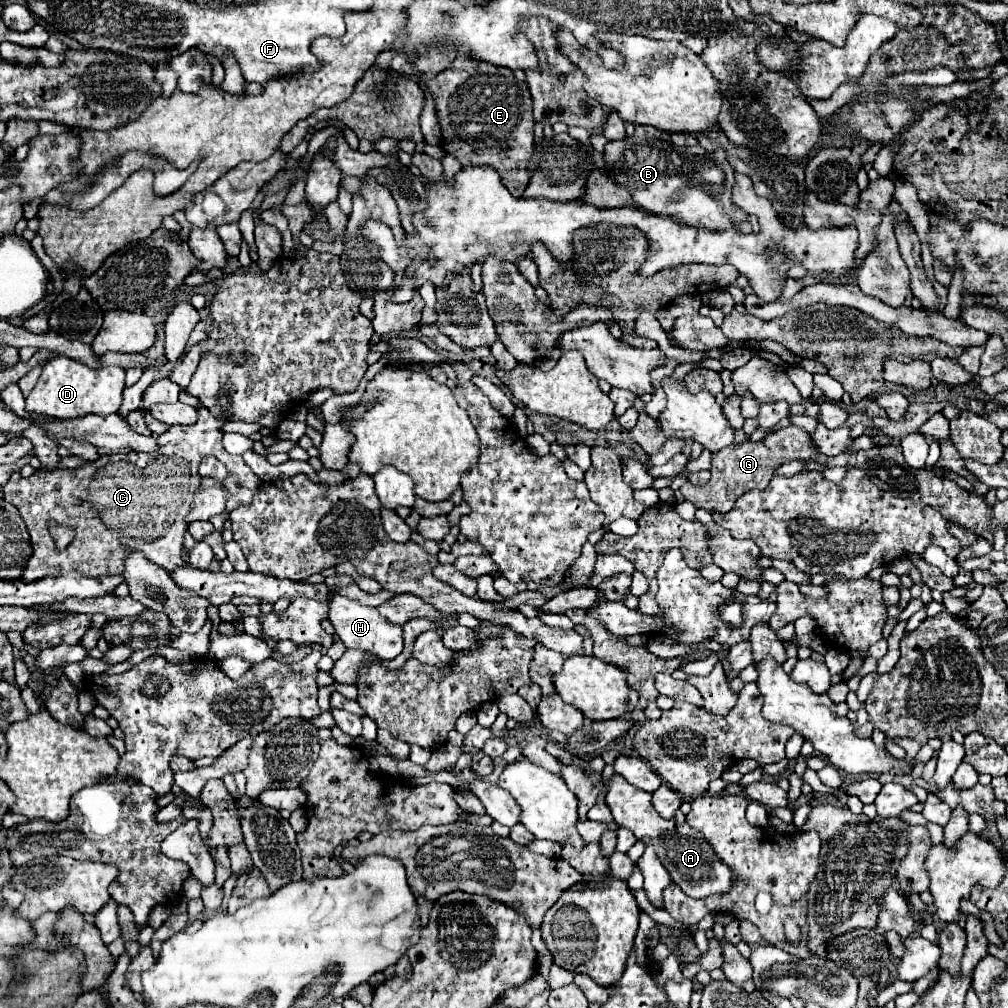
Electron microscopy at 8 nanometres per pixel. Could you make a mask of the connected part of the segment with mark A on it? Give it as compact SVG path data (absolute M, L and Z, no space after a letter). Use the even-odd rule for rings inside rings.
M615 774L611 778L609 788L607 788L605 802L609 804L609 808L613 812L613 820L619 826L629 828L637 836L637 840L641 840L645 844L651 844L655 848L661 864L665 864L665 868L669 870L671 880L689 898L701 900L701 898L707 898L709 894L729 894L729 890L731 890L731 870L725 866L725 862L719 862L717 854L713 854L713 848L709 846L709 842L705 842L703 834L693 830L687 822L679 824L673 818L671 820L661 818L653 810L649 792L637 790L635 786L625 782L625 778Z

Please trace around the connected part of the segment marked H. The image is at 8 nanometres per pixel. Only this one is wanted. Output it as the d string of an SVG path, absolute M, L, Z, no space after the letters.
M337 594L329 602L329 620L331 620L335 632L339 634L339 638L343 640L343 644L347 648L365 650L365 652L369 652L381 660L393 660L403 650L401 626L391 626L391 622L385 622L385 618L381 618L381 614L377 614L377 608L361 606L359 602Z

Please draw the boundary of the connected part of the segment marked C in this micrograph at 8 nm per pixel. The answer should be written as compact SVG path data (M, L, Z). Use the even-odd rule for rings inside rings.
M203 404L197 406L199 418L191 426L169 426L165 434L159 436L157 452L127 452L101 456L95 462L85 464L79 470L39 470L31 478L21 478L19 482L7 482L1 486L3 498L11 502L31 536L33 554L21 574L23 582L37 582L41 578L59 578L69 570L77 570L87 578L121 574L125 550L143 550L149 560L173 572L187 566L181 560L181 544L185 516L191 510L193 494L201 482L197 466L205 456L217 456L225 464L227 476L223 486L229 492L227 510L235 506L249 504L255 488L259 488L259 476L243 462L241 456L225 452L221 438L225 418L213 416ZM49 522L67 524L77 528L77 540L73 540L67 550L59 552L49 536Z

